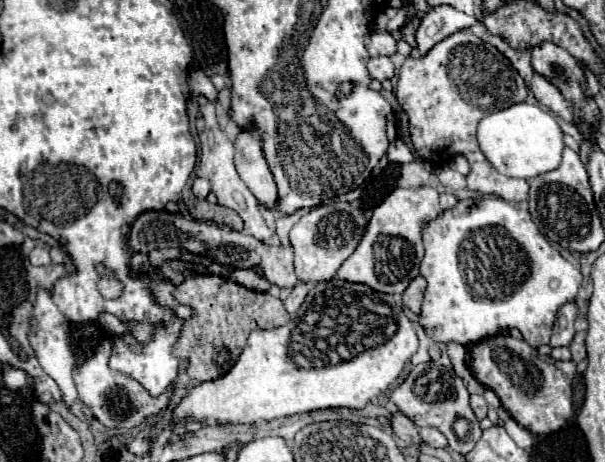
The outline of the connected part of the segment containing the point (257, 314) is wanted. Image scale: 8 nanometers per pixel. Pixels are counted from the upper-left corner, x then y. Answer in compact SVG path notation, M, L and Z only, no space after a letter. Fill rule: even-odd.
M187 272L185 282L177 286L175 298L195 310L195 316L185 320L183 336L173 346L173 354L177 358L189 358L191 384L213 380L215 376L227 372L227 368L239 358L251 330L273 330L289 322L289 312L283 308L279 298L267 292L247 290L241 284L221 276L195 276Z

